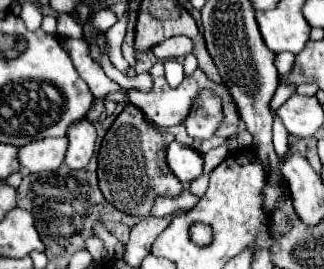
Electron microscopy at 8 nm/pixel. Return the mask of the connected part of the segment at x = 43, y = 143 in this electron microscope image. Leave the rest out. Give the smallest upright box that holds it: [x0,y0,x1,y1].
[17,137,67,173]

